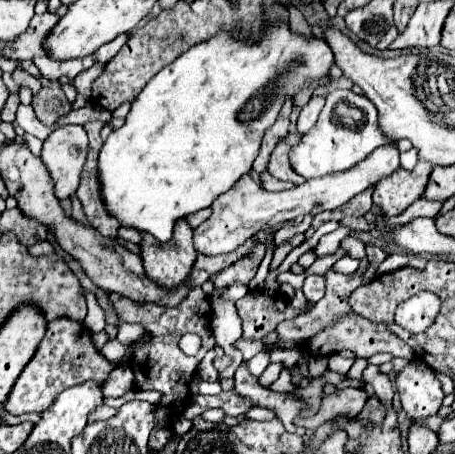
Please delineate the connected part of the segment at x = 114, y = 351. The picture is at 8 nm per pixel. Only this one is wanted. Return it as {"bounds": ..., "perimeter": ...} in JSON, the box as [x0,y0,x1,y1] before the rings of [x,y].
{"bounds":[100,339,128,361],"perimeter":[[[114,339],[114,341],[108,341],[108,343],[100,349],[100,353],[102,353],[108,361],[122,361],[122,359],[126,357],[126,353],[128,353],[128,347],[120,345],[120,343]]]}

